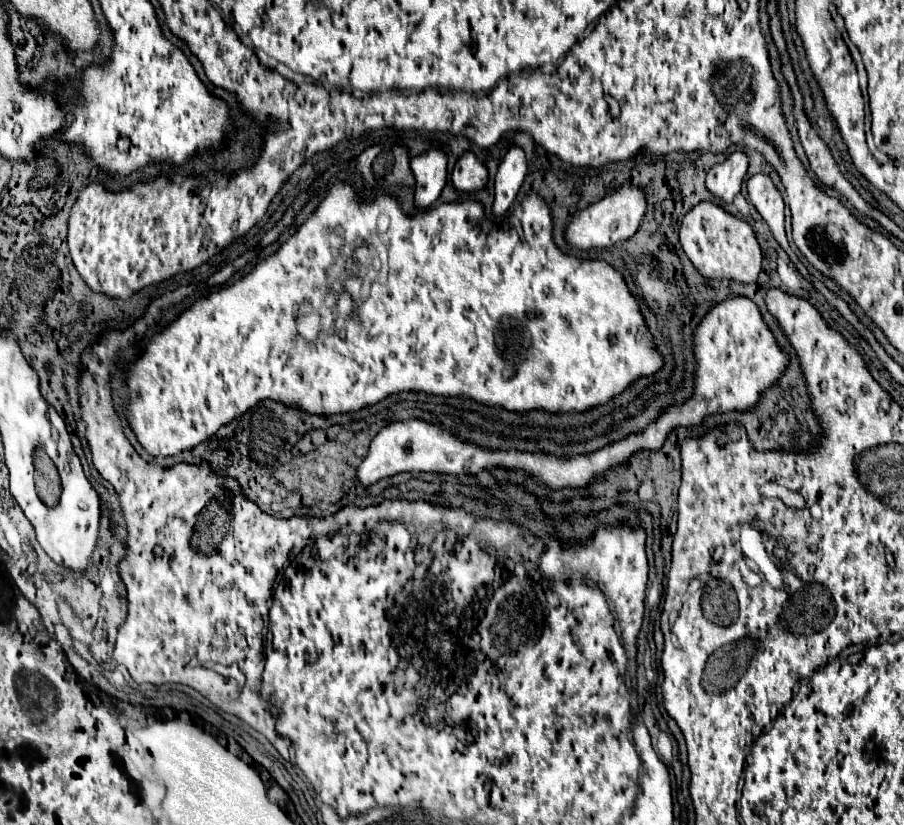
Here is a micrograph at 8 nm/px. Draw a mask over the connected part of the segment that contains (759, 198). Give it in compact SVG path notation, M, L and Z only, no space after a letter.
M766 174L752 176L748 180L748 196L750 196L750 202L754 204L754 208L760 212L760 216L770 226L778 244L790 254L792 250L788 248L785 232L785 203L778 188L774 186L774 182Z

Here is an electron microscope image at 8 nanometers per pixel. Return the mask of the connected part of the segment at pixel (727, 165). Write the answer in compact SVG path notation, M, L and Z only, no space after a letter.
M732 152L724 162L716 164L706 176L706 188L724 202L734 202L740 194L742 178L748 168L748 158L742 152Z

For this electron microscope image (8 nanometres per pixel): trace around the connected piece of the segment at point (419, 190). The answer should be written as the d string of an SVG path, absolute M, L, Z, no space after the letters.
M430 150L414 158L410 168L416 180L414 206L418 210L428 210L440 198L446 184L446 156L440 150Z

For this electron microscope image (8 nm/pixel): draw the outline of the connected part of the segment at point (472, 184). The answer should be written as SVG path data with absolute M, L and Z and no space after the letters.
M472 152L464 154L452 172L452 184L458 192L464 194L472 194L472 192L480 192L484 190L488 180L488 170L484 168L482 162L476 160L476 156Z

